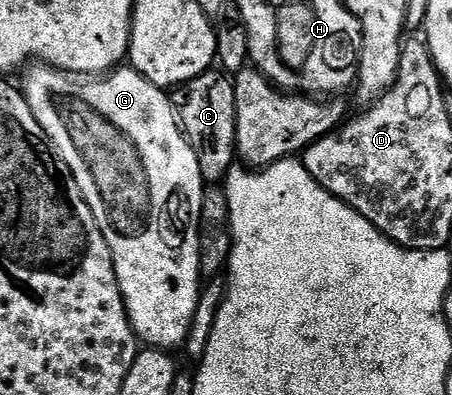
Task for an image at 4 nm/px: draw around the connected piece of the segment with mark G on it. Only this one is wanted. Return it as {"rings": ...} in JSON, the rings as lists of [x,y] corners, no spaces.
{"rings":[[[48,65],[30,66],[24,75],[19,87],[27,105],[31,105],[35,121],[39,121],[53,142],[64,170],[75,177],[111,249],[119,289],[138,340],[158,349],[180,348],[195,317],[197,297],[203,286],[197,219],[207,184],[201,176],[195,149],[191,149],[179,126],[172,98],[128,65],[100,77],[59,71]]]}

